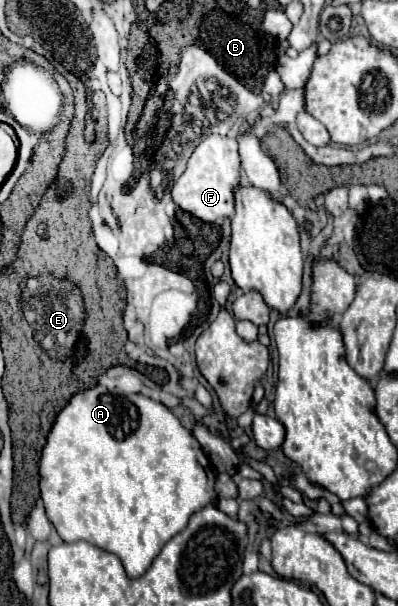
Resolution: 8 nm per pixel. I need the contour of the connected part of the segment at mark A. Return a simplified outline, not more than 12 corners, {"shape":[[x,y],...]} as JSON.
{"shape":[[96,384],[40,460],[64,542],[140,578],[216,500],[160,402]]}

